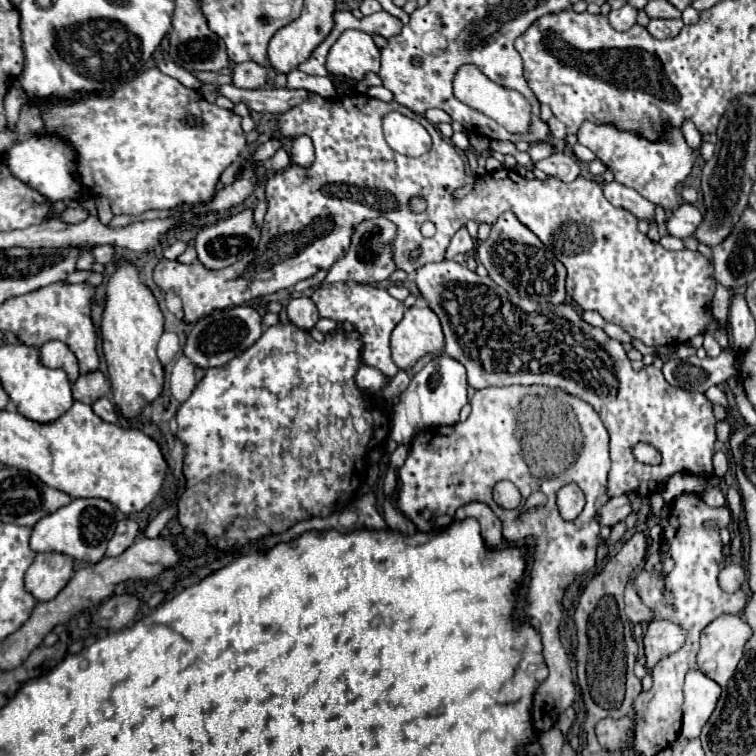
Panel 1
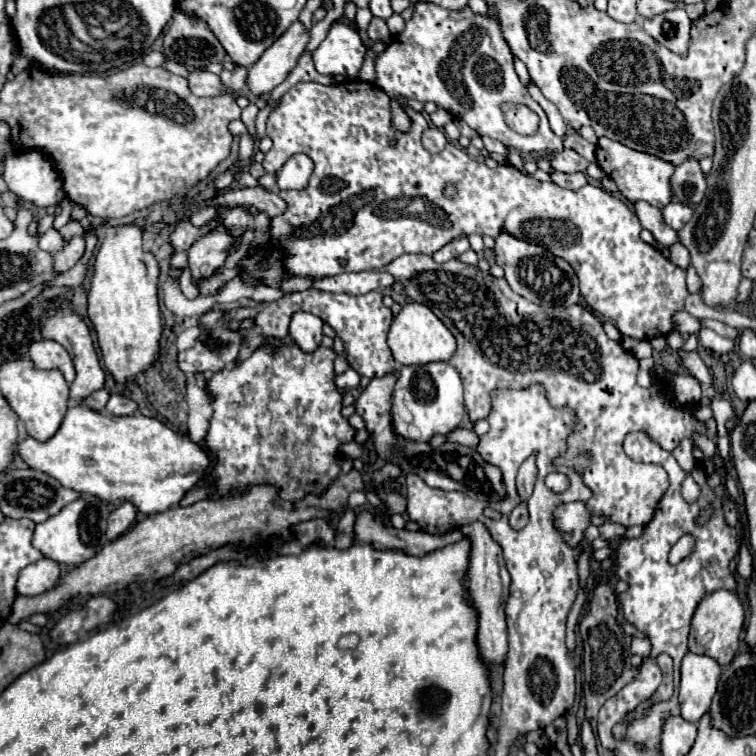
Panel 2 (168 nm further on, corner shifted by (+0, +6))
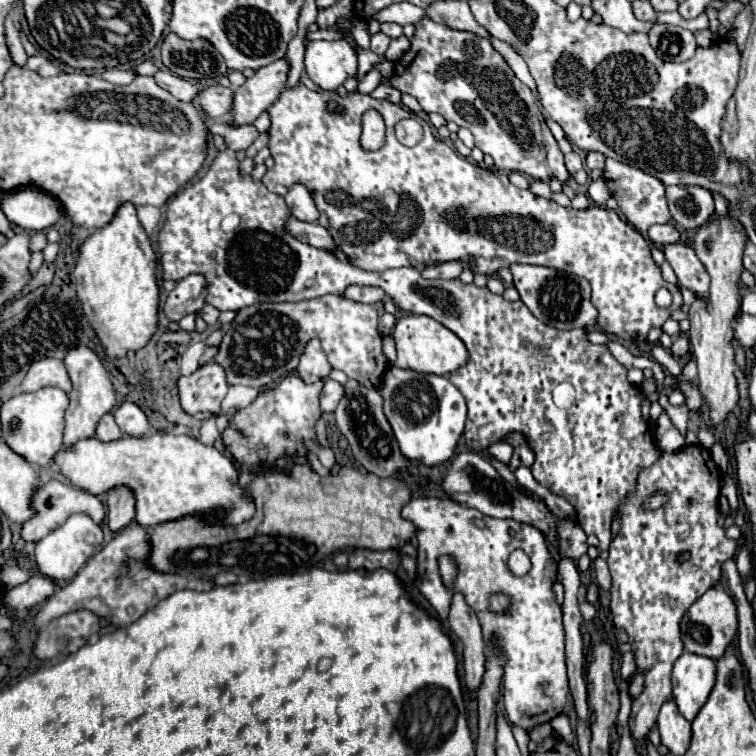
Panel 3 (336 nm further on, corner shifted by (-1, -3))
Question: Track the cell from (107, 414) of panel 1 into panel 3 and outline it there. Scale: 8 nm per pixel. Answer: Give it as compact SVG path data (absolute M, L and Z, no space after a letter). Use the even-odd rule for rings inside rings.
M123 402L113 410L115 422L121 428L121 432L131 434L131 436L145 436L151 432L151 426L147 422L147 416L139 410L139 406L131 402Z

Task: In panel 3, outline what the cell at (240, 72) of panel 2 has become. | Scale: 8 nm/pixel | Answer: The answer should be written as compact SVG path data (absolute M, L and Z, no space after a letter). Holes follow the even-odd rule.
M209 86L199 94L199 108L205 110L211 118L223 118L233 110L233 88L227 86Z

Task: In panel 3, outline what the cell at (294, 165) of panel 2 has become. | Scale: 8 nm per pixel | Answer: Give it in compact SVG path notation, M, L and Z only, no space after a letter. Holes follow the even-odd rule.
M299 182L293 184L291 190L285 194L285 202L287 202L291 214L295 214L299 220L317 222L319 212L315 208L315 202L313 202L309 190L303 184L299 184Z

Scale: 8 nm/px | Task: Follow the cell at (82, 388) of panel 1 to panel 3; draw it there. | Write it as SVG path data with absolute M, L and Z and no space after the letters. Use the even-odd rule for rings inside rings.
M107 412L107 414L99 420L95 434L97 434L99 440L115 440L117 436L121 436L121 430L117 428L117 424L115 424L111 412Z

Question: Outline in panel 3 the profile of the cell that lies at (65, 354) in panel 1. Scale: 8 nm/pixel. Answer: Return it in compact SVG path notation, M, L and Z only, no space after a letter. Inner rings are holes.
M43 358L31 364L27 376L21 382L21 392L35 392L43 386L57 386L63 392L71 390L71 380L69 380L63 360Z

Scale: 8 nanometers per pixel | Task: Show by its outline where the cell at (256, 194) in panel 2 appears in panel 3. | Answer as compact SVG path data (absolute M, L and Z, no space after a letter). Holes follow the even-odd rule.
M293 214L287 218L285 222L285 230L297 238L299 242L305 242L309 246L315 246L315 248L323 248L323 250L333 250L335 244L329 236L329 230L319 226L317 222L303 222L299 218L295 218Z

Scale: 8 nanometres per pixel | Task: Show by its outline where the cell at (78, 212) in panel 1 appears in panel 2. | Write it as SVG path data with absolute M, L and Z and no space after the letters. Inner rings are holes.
M68 221L62 229L60 229L60 235L62 235L62 239L66 239L66 241L70 241L74 235L82 235L84 233L84 229L82 229L82 225L78 223L78 221Z

